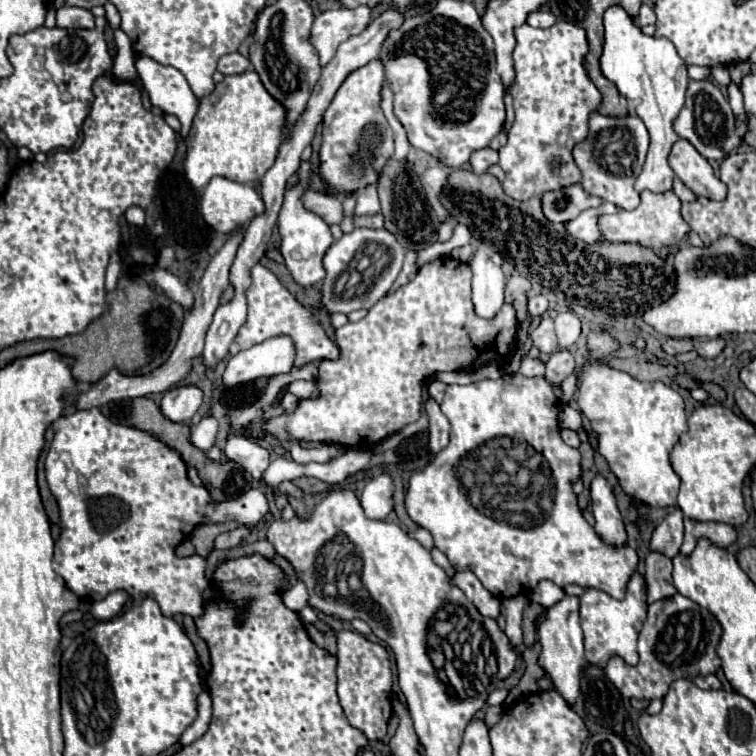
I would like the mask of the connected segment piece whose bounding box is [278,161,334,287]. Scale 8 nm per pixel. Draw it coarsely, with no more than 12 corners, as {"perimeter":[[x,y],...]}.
{"perimeter":[[312,163],[284,193],[280,253],[298,285],[324,279],[332,245],[324,219],[302,205]]}

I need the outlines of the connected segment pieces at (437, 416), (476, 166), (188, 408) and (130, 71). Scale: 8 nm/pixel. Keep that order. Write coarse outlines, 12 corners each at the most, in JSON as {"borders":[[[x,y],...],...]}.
{"borders":[[[424,403],[430,427],[430,449],[438,453],[448,445],[450,421],[438,403]],[[490,147],[474,151],[470,157],[474,173],[486,173],[498,163],[498,153]],[[176,385],[162,397],[170,421],[188,421],[202,403],[196,385]],[[114,29],[118,55],[112,75],[136,81],[134,51],[122,29]]]}

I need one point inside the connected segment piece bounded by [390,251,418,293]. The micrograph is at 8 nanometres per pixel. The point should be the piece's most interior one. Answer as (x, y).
(409, 270)

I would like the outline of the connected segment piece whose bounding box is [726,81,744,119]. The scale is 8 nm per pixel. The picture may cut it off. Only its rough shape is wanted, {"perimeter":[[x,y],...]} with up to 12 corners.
{"perimeter":[[734,81],[726,87],[732,111],[744,119],[742,93]]}

